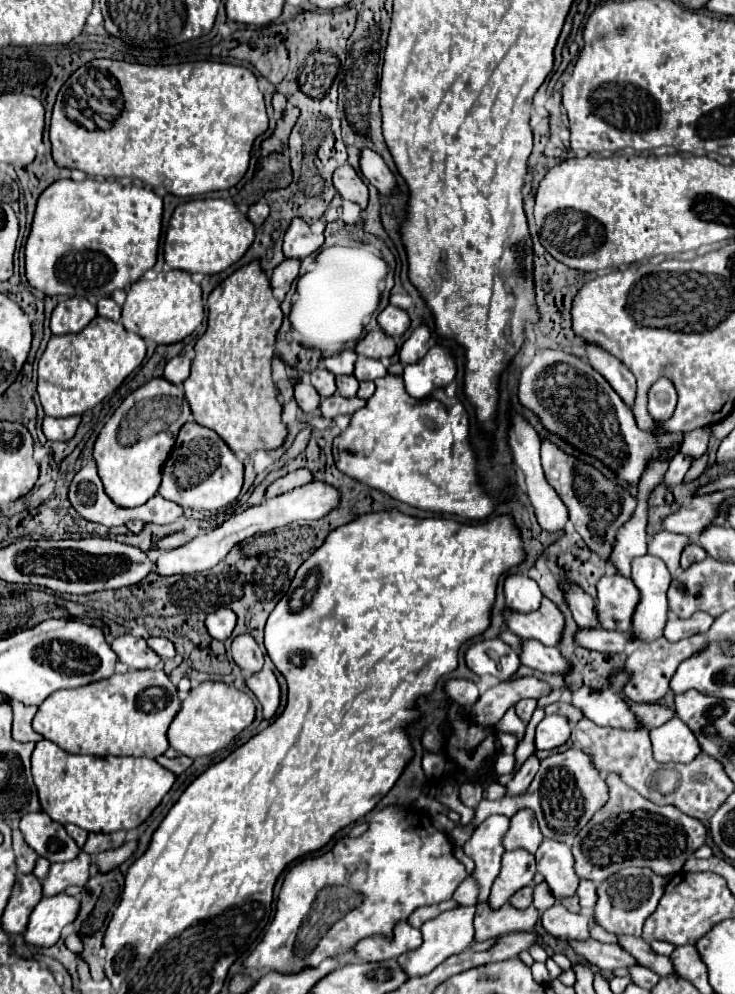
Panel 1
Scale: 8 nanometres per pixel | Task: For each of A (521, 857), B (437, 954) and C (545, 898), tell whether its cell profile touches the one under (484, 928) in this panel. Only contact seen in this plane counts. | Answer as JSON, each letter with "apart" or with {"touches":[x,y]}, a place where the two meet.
{"A":{"touches":[497,908]},"B":{"touches":[473,923]},"C":{"touches":[536,907]}}

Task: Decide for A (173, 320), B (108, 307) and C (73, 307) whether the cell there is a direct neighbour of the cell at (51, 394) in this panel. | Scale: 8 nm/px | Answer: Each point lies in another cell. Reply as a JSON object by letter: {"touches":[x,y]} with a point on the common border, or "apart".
{"A":{"touches":[130,331]},"B":{"touches":[108,318]},"C":{"touches":[78,331]}}

